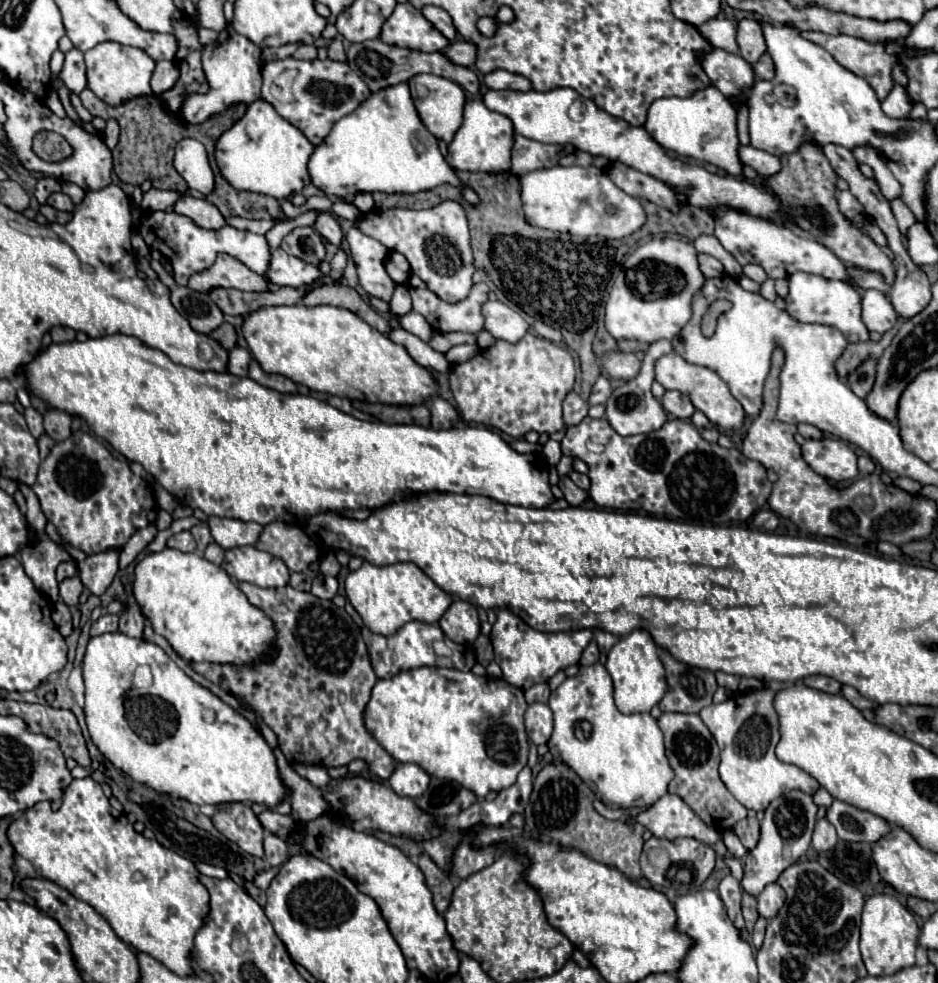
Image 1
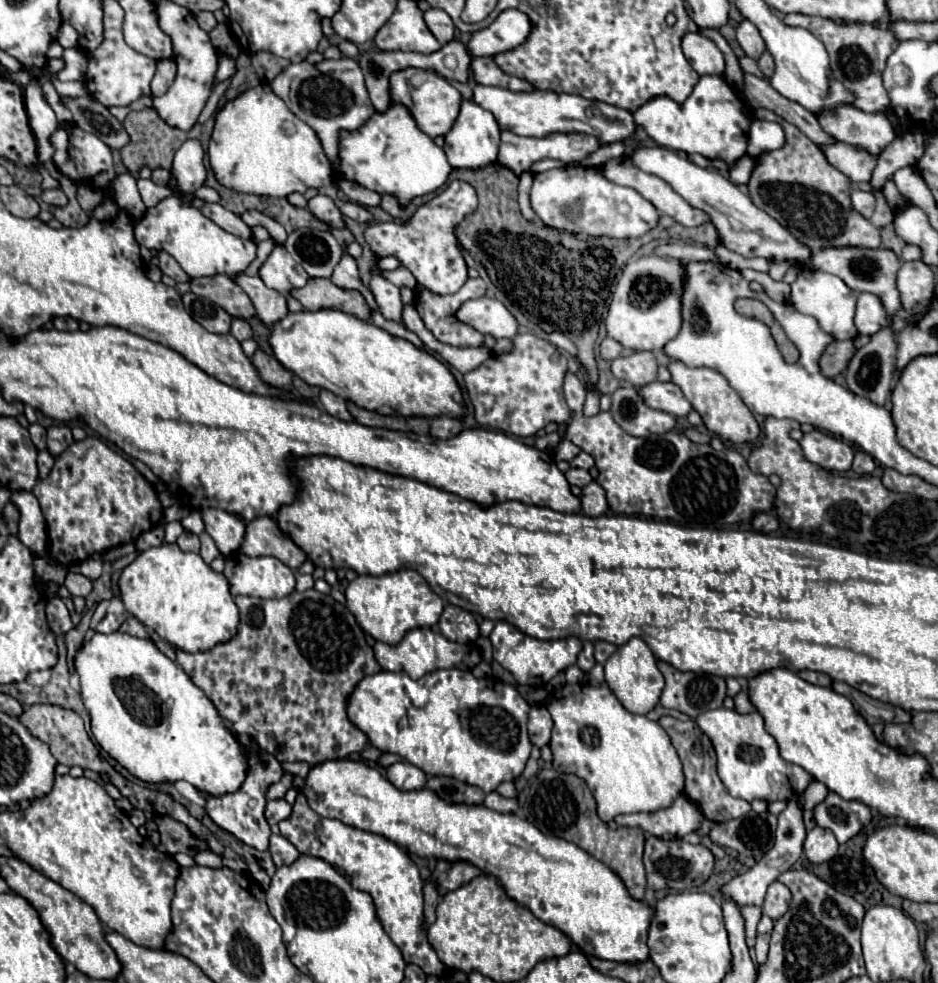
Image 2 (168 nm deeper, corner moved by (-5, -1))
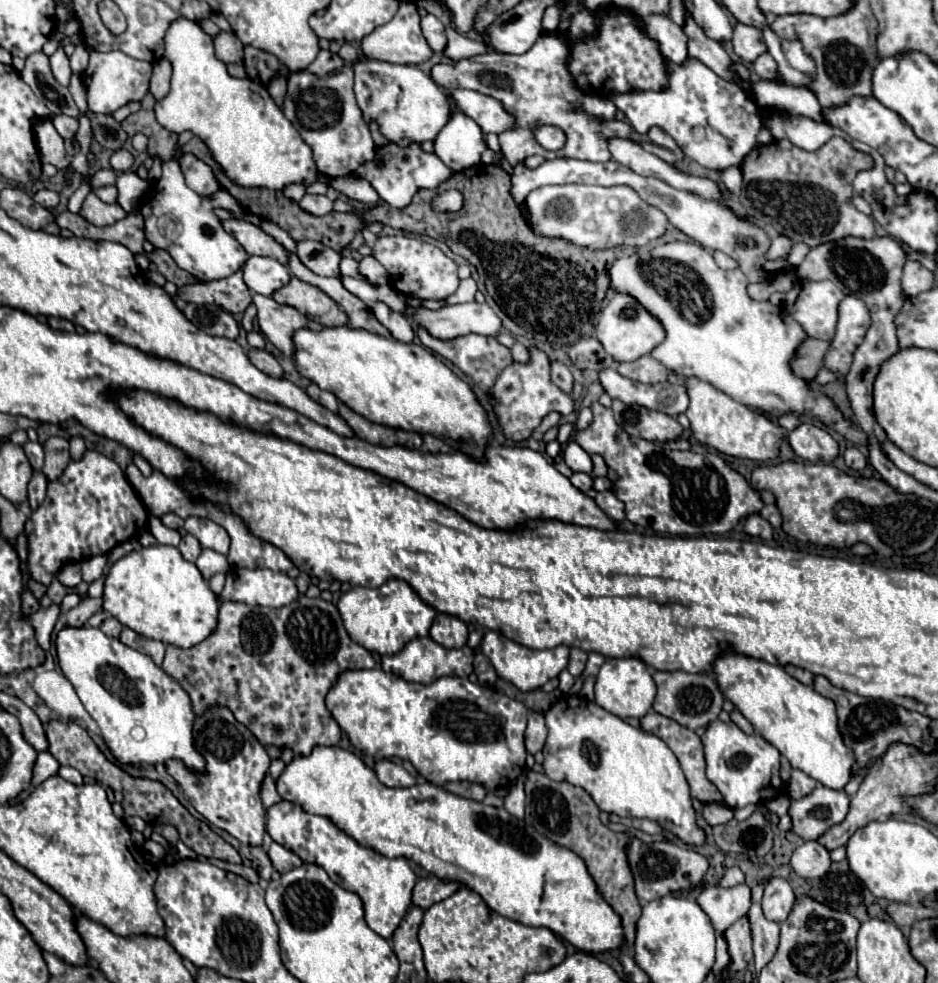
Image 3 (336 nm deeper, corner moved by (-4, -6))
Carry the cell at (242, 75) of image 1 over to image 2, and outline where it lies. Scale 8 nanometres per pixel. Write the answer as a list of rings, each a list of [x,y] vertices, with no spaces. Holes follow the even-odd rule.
[[[219,56],[219,66],[217,66],[217,74],[215,74],[215,82],[223,82],[229,80],[237,74],[237,62],[231,60],[231,56]]]

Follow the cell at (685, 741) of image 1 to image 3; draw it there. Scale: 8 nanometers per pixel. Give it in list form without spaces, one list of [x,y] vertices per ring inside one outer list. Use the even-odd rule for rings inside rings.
[[[648,711],[648,713],[640,719],[640,729],[646,731],[646,733],[650,733],[650,735],[660,737],[660,739],[672,749],[672,753],[678,757],[680,767],[682,767],[682,771],[684,771],[684,775],[686,775],[686,779],[688,779],[690,795],[692,795],[694,799],[698,799],[698,801],[702,801],[702,803],[722,801],[720,791],[718,791],[718,789],[708,781],[708,777],[706,777],[706,763],[704,763],[704,753],[702,753],[702,741],[700,741],[700,737],[698,737],[692,729],[686,729],[686,727],[678,725],[676,721],[672,721],[672,719],[668,719],[668,717],[662,717],[662,715],[654,713],[654,711]]]

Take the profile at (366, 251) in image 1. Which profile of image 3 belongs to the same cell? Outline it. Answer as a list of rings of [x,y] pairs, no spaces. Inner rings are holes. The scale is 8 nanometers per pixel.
[[[376,303],[372,307],[372,313],[376,315],[376,319],[392,333],[392,337],[396,341],[402,343],[410,343],[414,339],[414,331],[412,331],[412,321],[406,319],[402,313],[392,311],[388,305],[384,303]]]

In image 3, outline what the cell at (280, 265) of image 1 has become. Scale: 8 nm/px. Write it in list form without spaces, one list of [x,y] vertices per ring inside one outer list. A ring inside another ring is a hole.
[[[250,255],[242,267],[244,283],[252,293],[272,295],[276,289],[290,281],[290,273],[286,265],[278,263],[270,257],[256,257]]]

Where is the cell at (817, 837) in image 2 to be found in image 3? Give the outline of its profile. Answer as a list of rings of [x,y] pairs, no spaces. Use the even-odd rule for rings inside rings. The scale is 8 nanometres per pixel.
[[[806,841],[794,851],[790,865],[796,871],[796,875],[804,879],[816,879],[828,873],[830,853],[816,841]]]

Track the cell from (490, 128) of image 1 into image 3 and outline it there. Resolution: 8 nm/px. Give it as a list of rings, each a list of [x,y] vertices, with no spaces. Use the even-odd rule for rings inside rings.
[[[456,111],[452,113],[452,117],[448,119],[448,123],[440,129],[440,133],[434,139],[434,155],[452,171],[462,171],[468,167],[474,167],[480,163],[480,155],[486,149],[486,141],[484,141],[484,133],[482,129],[464,113]]]

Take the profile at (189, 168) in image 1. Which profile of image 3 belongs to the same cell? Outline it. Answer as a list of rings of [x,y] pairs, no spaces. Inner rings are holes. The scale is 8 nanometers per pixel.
[[[178,161],[162,163],[162,177],[146,191],[138,211],[144,217],[146,239],[156,247],[170,253],[176,265],[202,281],[224,279],[236,273],[248,259],[242,245],[222,229],[216,217],[216,207],[240,207],[240,203],[230,193],[216,193],[210,199],[194,193],[180,171]]]

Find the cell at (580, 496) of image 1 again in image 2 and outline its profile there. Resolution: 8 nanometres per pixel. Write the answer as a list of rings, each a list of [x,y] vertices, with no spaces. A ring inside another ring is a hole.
[[[591,482],[581,492],[581,512],[587,516],[601,516],[607,512],[607,500],[605,492],[597,482]]]

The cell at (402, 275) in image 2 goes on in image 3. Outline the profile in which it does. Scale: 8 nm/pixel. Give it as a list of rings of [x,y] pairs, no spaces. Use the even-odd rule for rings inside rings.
[[[342,257],[340,261],[340,273],[342,275],[350,275],[350,277],[356,277],[356,279],[364,279],[360,273],[358,273],[358,263],[350,257]]]

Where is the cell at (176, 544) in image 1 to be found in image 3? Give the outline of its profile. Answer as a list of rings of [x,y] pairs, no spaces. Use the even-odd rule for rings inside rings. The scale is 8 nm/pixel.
[[[184,535],[182,537],[182,541],[180,541],[180,545],[178,545],[178,549],[180,549],[180,553],[182,553],[182,557],[186,559],[186,561],[196,561],[198,559],[198,555],[200,555],[200,543],[198,543],[198,539],[194,537],[194,535]]]

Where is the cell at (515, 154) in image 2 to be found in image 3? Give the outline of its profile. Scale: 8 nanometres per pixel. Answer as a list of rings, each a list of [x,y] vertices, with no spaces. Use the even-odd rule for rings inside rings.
[[[544,35],[522,55],[506,55],[488,51],[458,63],[438,63],[430,69],[430,77],[442,89],[472,89],[494,97],[502,103],[506,113],[514,115],[514,129],[500,133],[500,149],[510,165],[522,163],[530,155],[542,155],[544,159],[572,157],[586,161],[610,161],[608,137],[630,137],[632,127],[624,121],[602,121],[582,111],[584,93],[574,85],[574,77],[568,71],[568,47],[562,39]],[[534,125],[558,125],[566,133],[566,145],[560,151],[546,151],[532,139]]]

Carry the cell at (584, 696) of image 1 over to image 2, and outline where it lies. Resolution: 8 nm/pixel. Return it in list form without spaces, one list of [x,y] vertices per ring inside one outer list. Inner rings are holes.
[[[607,682],[599,686],[591,684],[567,684],[555,694],[551,694],[545,702],[553,716],[553,736],[551,736],[551,752],[553,752],[553,768],[567,774],[577,774],[587,782],[595,800],[599,818],[611,822],[617,814],[631,812],[655,812],[673,804],[677,796],[683,794],[683,770],[679,756],[659,722],[649,720],[647,716],[637,716],[627,712],[621,702],[615,698]]]

